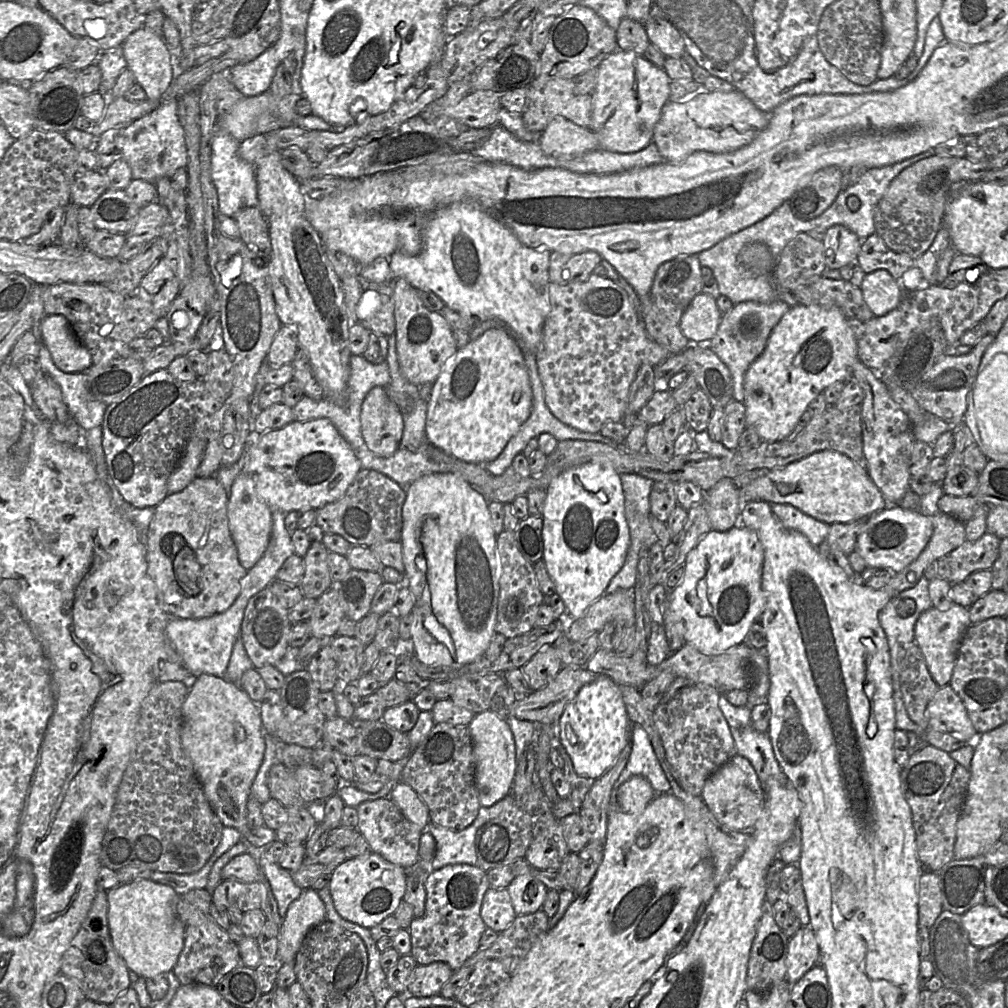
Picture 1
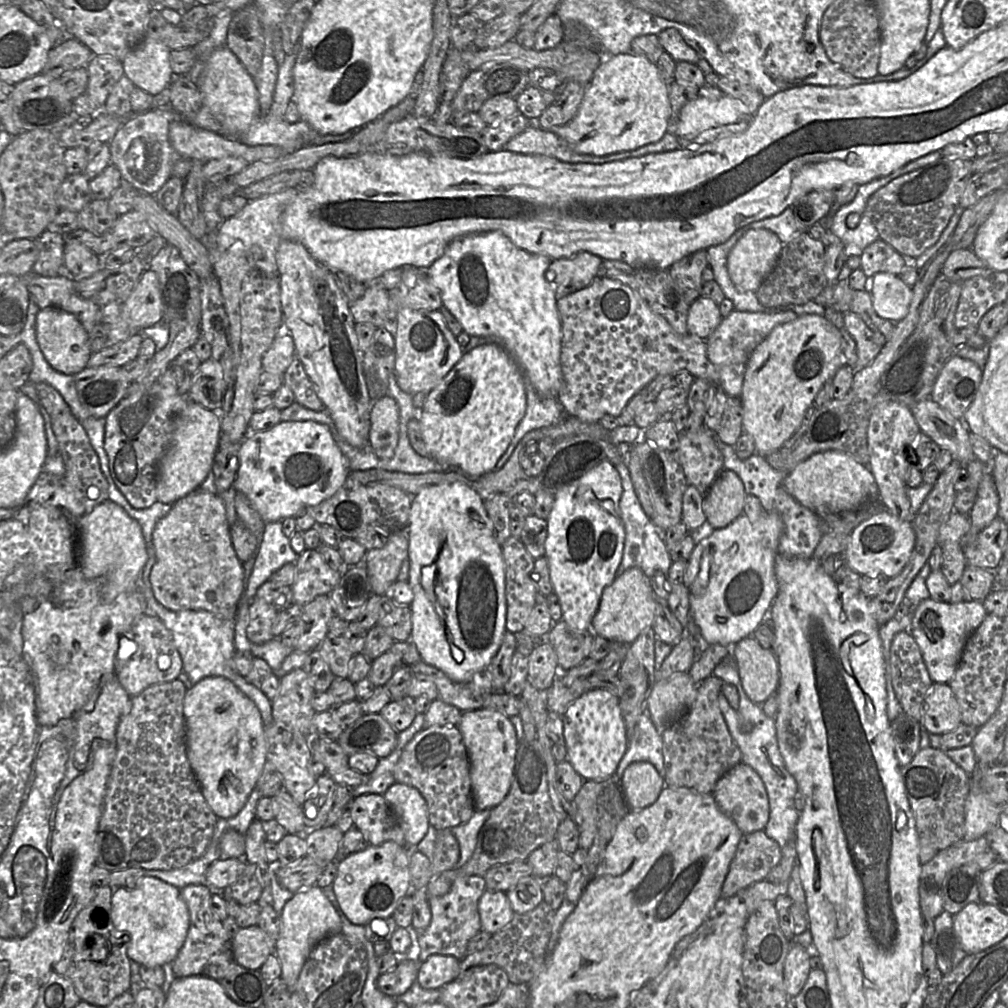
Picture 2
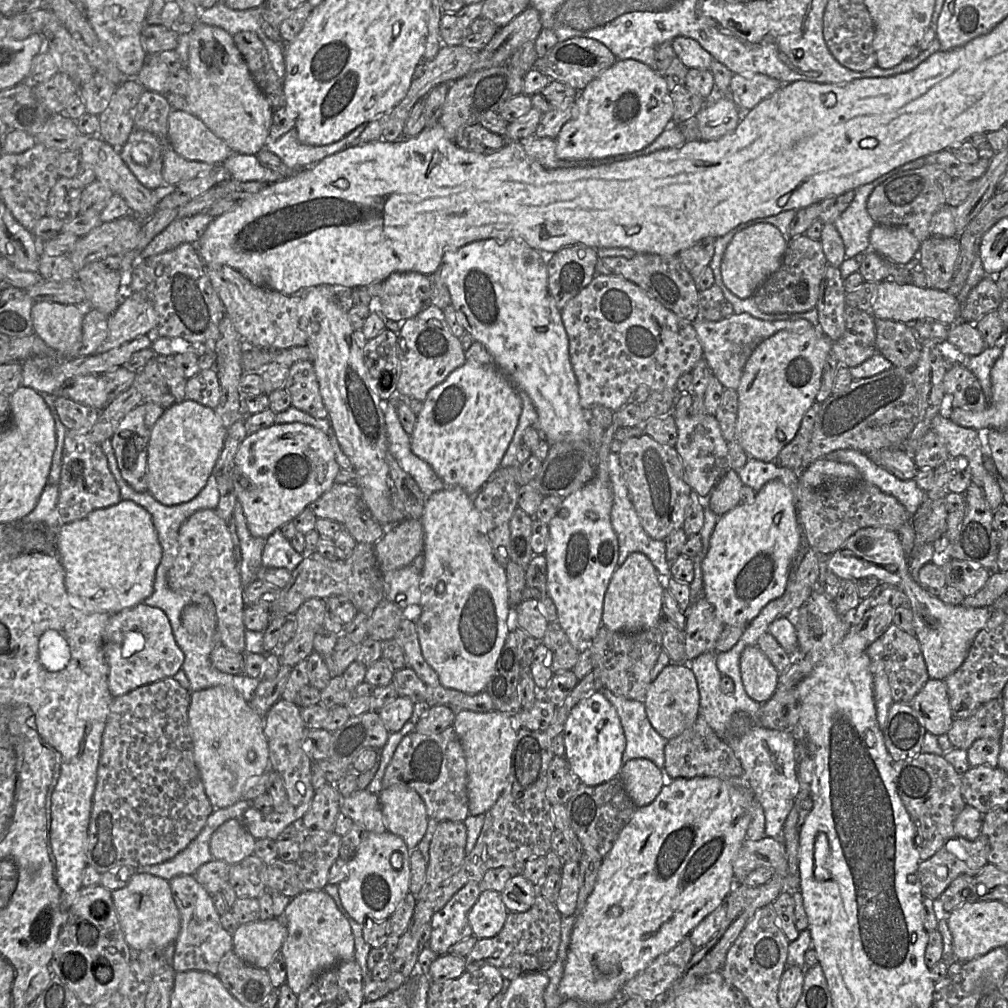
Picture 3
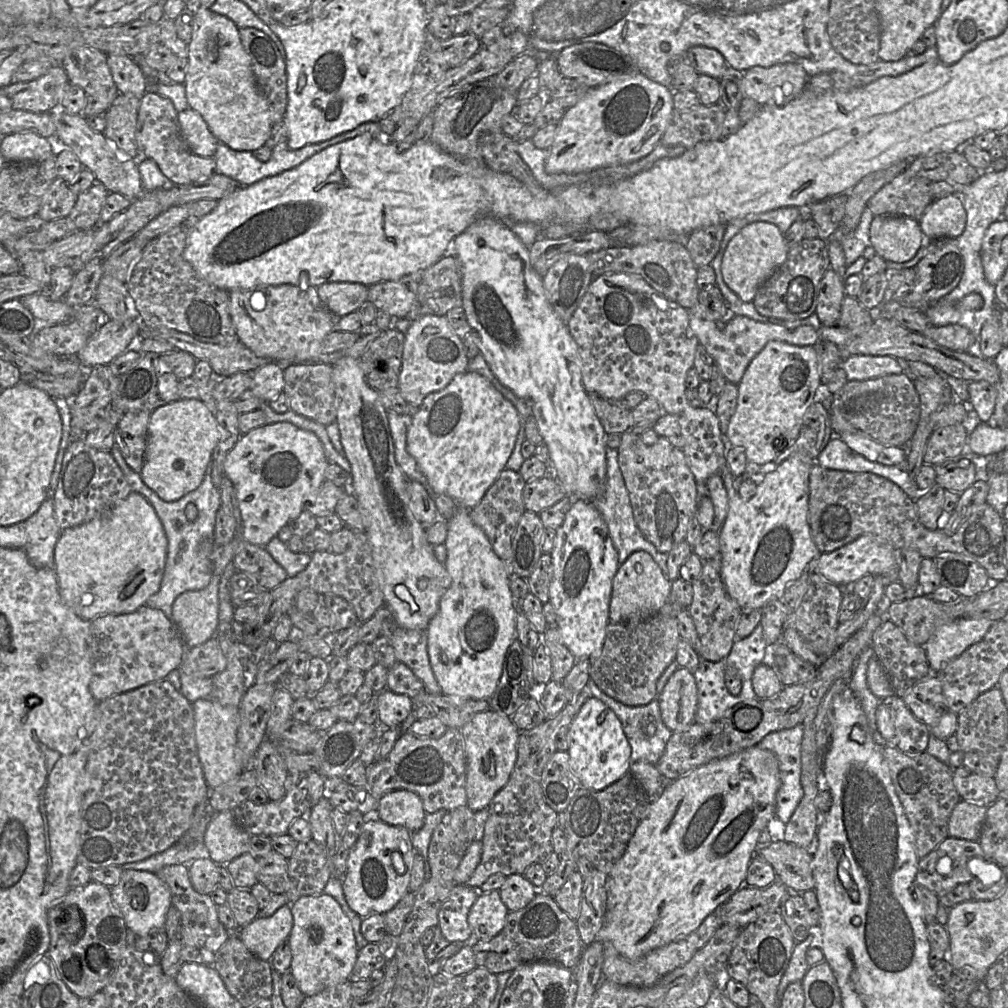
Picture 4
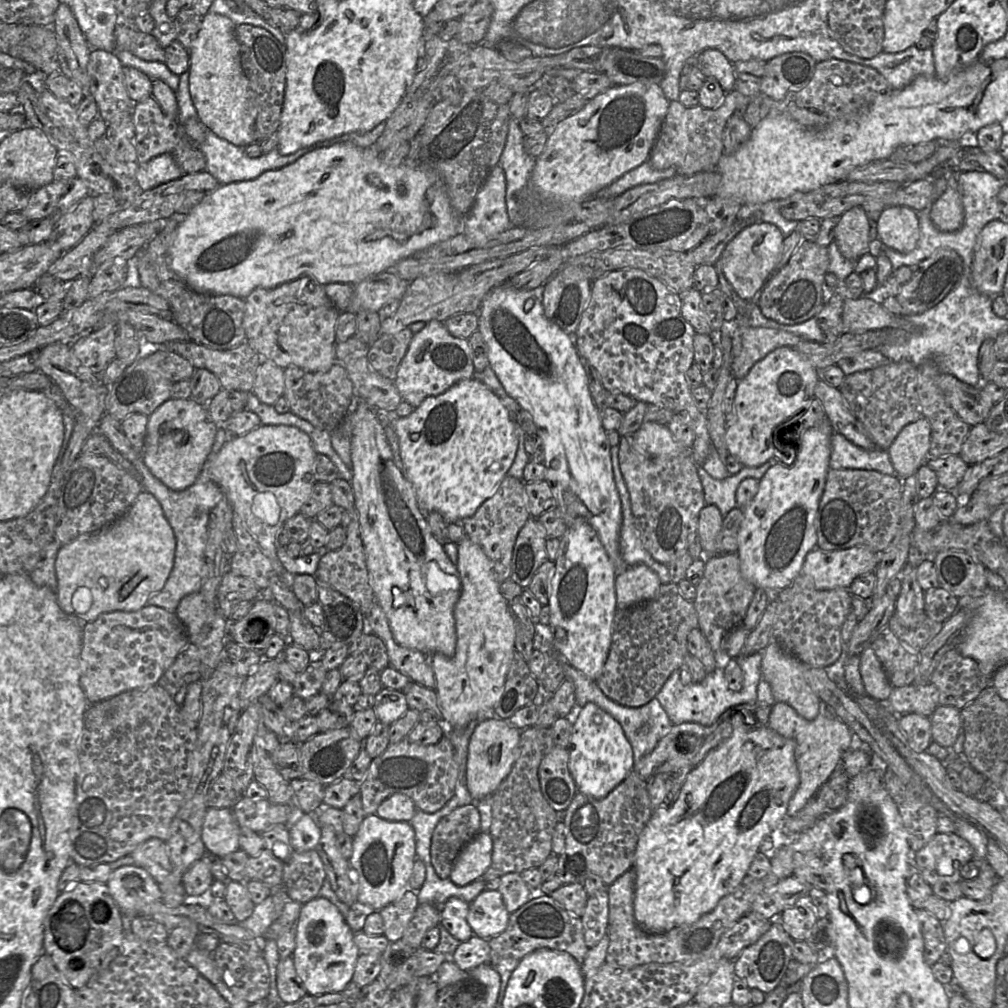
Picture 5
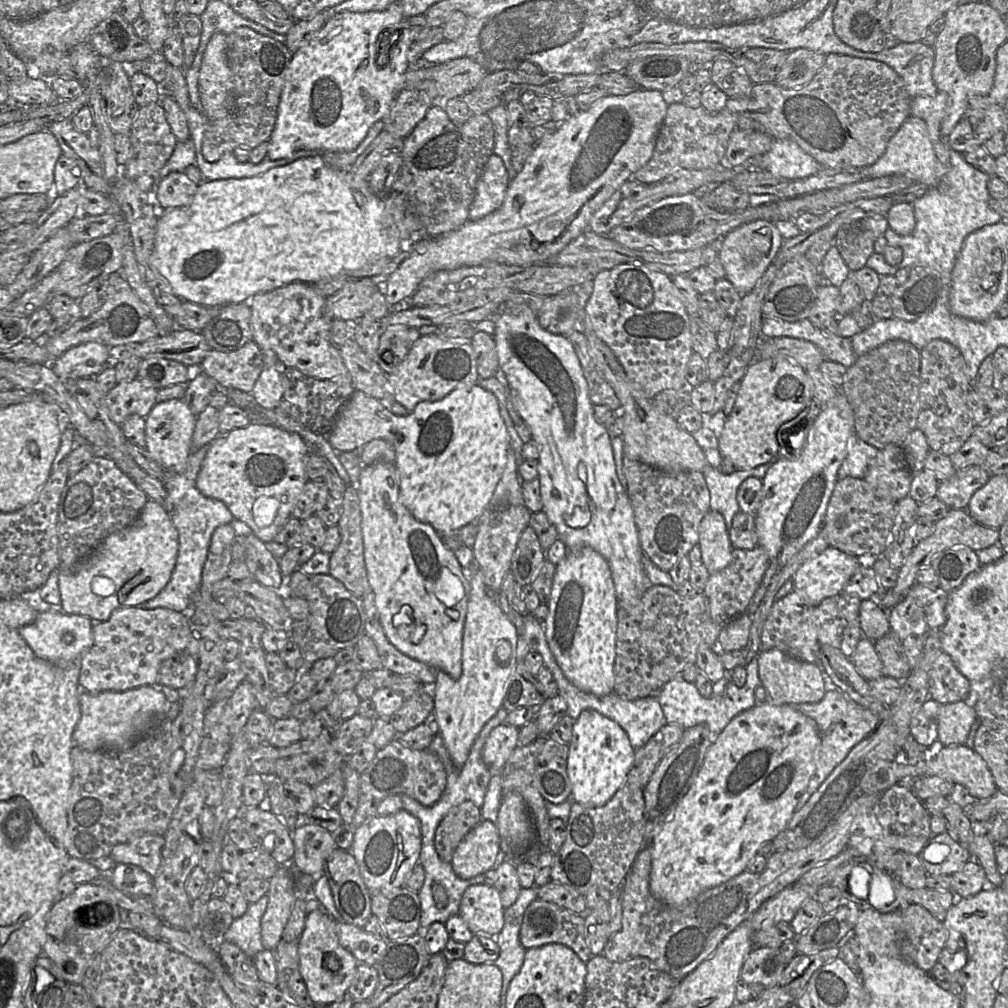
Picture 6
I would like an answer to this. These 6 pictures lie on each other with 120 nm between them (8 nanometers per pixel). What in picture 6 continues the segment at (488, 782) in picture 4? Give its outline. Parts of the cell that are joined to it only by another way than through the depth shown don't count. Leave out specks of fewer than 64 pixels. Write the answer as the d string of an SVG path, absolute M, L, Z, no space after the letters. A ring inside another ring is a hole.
M507 723L493 728L482 750L482 758L493 775L501 775L508 759L518 746L519 728Z

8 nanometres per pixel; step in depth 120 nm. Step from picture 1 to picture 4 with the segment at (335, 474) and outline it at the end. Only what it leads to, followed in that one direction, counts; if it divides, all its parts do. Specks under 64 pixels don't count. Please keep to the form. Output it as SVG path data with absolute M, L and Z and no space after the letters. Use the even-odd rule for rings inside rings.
M290 422L267 423L242 435L227 454L223 470L235 488L243 521L243 538L253 545L265 547L285 525L301 514L304 503L325 481L324 473L328 464L319 438Z

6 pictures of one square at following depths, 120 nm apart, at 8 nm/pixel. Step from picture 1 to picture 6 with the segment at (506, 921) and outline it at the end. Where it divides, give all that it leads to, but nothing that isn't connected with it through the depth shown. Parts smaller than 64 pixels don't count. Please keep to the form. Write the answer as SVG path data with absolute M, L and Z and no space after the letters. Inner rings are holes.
M472 885L463 893L459 915L473 934L497 936L504 926L504 912L500 893L494 886Z

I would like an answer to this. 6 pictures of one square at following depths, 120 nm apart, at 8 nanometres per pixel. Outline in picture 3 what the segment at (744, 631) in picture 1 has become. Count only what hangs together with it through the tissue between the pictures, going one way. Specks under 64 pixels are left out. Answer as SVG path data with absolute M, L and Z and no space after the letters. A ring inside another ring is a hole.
M779 480L767 482L750 505L738 504L718 518L702 562L703 590L725 625L747 627L787 586L791 564L801 546L795 498Z

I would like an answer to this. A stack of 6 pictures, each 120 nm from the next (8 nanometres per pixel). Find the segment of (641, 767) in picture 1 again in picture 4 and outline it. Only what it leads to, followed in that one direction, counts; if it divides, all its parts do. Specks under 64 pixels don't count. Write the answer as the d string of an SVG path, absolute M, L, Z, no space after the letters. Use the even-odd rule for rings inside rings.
M591 678L588 680L587 686L592 697L598 698L605 703L620 720L623 731L631 746L631 763L648 762L653 765L656 764L663 755L666 744L672 734L661 718L658 700L655 698L650 703L642 706L627 706L606 695Z

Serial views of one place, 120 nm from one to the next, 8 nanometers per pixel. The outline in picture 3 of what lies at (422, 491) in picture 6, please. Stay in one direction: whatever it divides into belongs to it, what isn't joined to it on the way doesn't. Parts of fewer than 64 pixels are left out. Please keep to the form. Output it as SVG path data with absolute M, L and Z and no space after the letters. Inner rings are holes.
M468 363L456 368L439 385L432 388L416 418L410 436L412 452L427 462L447 487L461 487L474 496L500 467L520 420L519 388L498 365Z

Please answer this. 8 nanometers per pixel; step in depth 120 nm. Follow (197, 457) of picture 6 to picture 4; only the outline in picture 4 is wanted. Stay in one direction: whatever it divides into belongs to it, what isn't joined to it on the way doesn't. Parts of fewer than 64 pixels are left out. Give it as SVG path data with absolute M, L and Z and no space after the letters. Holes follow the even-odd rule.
M116 446L111 448L110 454L122 470L131 491L143 495L149 501L163 525L168 542L164 574L159 590L147 599L145 605L161 610L168 619L172 620L172 605L175 599L184 592L206 588L212 578L215 521L221 504L220 491L212 482L214 457L211 457L203 481L197 489L176 501L166 502L145 485L140 473L133 471L126 464ZM188 504L194 504L198 509L198 516L194 521L189 521L185 515Z

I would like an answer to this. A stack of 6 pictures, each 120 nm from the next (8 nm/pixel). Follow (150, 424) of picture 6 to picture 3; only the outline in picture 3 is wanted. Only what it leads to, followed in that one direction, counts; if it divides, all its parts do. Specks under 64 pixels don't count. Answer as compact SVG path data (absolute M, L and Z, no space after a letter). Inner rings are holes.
M184 399L166 408L153 425L147 448L147 491L165 506L194 498L205 486L223 447L226 428L212 408Z

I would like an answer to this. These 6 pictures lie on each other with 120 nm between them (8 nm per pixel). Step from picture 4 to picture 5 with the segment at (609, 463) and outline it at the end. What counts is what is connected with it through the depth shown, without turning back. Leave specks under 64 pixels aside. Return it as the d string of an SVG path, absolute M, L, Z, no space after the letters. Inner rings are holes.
M619 444L610 447L613 477L621 505L621 527L619 534L619 547L621 557L627 566L644 564L657 573L662 584L670 583L667 565L656 561L644 548L639 533L634 524L631 510L630 496L626 483L619 467Z

